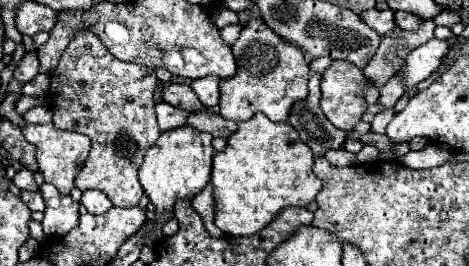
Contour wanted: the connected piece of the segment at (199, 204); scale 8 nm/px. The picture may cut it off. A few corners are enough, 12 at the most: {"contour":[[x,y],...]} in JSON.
{"contour":[[207,184],[191,206],[214,237],[225,236],[214,224],[213,184]]}

